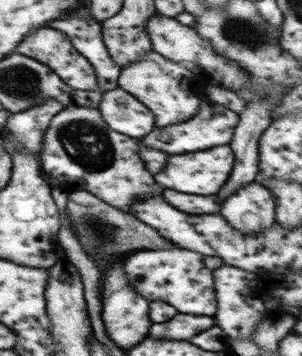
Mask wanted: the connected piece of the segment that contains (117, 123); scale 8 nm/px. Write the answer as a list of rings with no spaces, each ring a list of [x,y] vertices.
[[[115,88],[104,91],[98,110],[108,128],[130,138],[144,138],[154,130],[154,114],[128,92]]]

